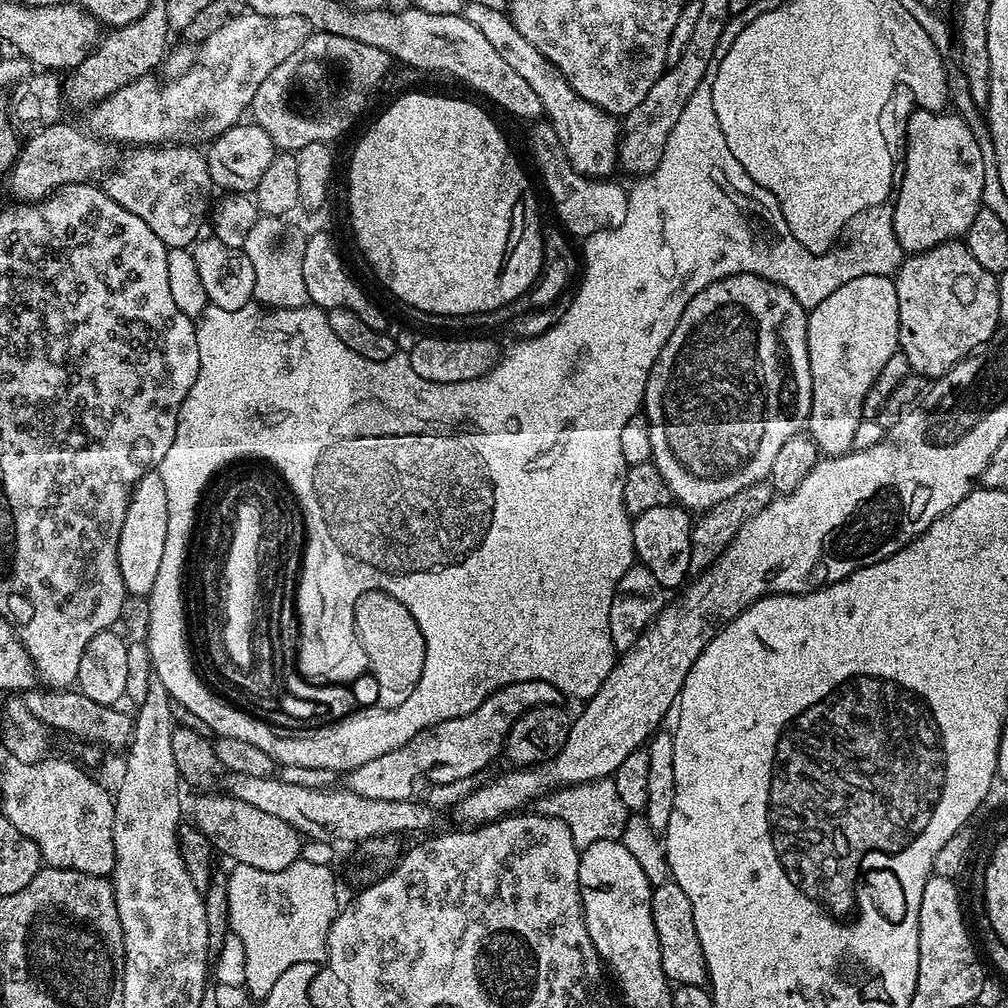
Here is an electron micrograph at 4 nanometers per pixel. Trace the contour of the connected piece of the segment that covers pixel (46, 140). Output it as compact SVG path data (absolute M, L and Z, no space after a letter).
M57 122L43 125L20 145L20 152L8 171L8 192L16 202L45 199L67 184L82 184L103 177L117 163L118 152L109 141L72 124Z

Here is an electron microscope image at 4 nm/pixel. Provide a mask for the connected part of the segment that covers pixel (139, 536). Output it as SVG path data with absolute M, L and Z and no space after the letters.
M162 478L139 480L132 490L132 501L120 535L120 573L129 597L151 592L158 578L158 565L166 550L166 482Z

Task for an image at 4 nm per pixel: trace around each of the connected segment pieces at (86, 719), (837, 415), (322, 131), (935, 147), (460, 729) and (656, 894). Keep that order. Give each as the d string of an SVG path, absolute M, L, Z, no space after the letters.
M79 690L38 691L25 691L22 697L27 709L53 733L65 732L68 736L78 736L82 740L88 740L84 742L99 746L101 749L102 747L123 749L131 741L134 720L129 713L127 716L123 712L122 707L94 702Z
M863 275L854 278L809 311L807 350L812 379L812 405L806 432L825 457L842 456L852 448L854 430L858 430L858 422L864 419L866 394L870 386L874 386L874 378L878 378L882 366L898 349L898 294L896 283L889 276Z
M313 31L258 86L250 105L251 119L276 143L277 149L295 150L309 142L332 142L356 120L376 83L388 72L390 57L366 42Z
M916 110L902 132L904 173L899 173L896 204L891 205L892 225L902 251L915 254L963 237L968 231L983 202L983 166L970 126L955 111Z
M527 680L514 682L497 692L484 697L482 706L470 714L460 713L458 718L438 722L410 742L398 744L394 750L381 752L378 758L364 760L362 766L347 769L346 788L364 798L378 798L382 802L411 800L417 794L416 788L434 784L455 782L458 779L479 777L483 768L488 768L504 752L510 730L522 714L532 708L556 706L561 703L560 692L550 682Z
M675 882L655 885L652 889L652 917L658 934L658 950L662 970L673 985L703 985L708 978L708 967L702 954L702 942L698 942L698 930L694 926L694 906L686 898L686 890Z

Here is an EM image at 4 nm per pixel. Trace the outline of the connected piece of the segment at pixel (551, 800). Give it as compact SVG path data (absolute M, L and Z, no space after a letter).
M610 778L550 791L534 802L534 810L537 815L556 817L564 822L570 829L576 848L581 850L594 842L620 840L630 815Z

